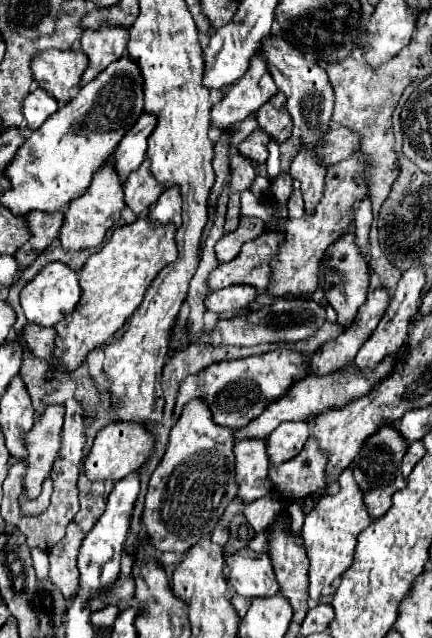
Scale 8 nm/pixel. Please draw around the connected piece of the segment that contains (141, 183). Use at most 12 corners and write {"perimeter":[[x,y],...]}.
{"perimeter":[[148,158],[124,182],[124,200],[142,216],[162,194]]}

